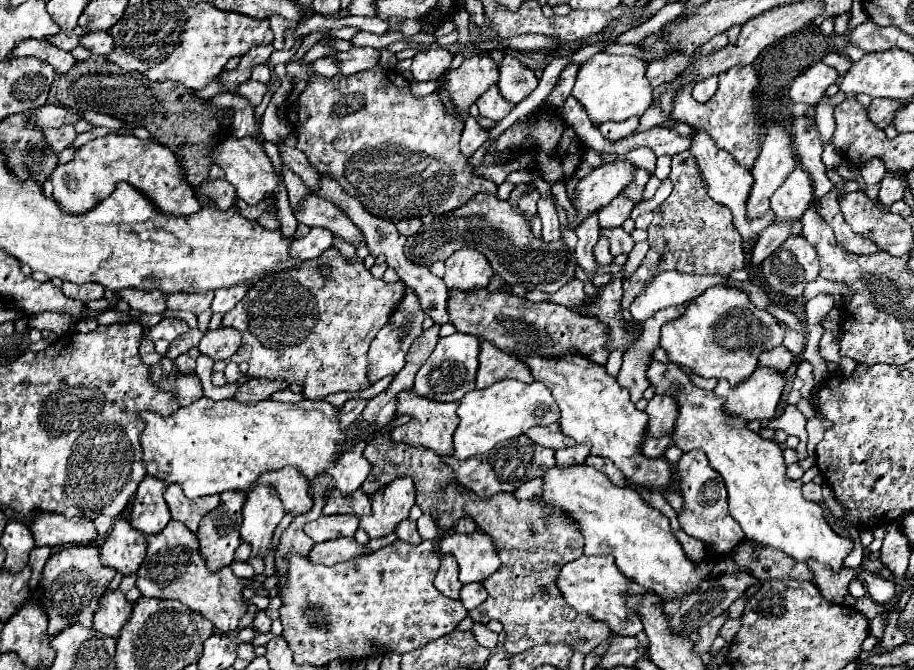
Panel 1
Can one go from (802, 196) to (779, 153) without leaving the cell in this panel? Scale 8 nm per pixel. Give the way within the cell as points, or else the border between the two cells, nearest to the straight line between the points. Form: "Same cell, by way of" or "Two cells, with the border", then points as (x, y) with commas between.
Two cells, with the border (771, 211), (771, 197), (776, 193), (776, 190), (780, 189), (780, 186), (797, 168), (798, 164)

